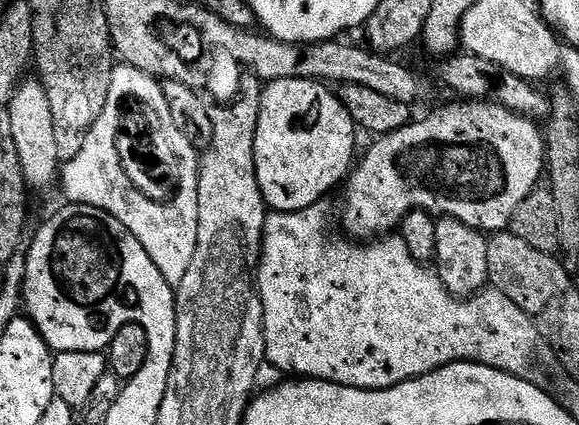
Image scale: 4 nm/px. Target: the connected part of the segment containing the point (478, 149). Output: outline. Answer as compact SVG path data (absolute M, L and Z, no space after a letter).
M464 99L456 104L460 105L444 105L441 109L434 110L429 117L422 118L421 121L420 118L413 120L412 124L402 127L393 133L387 133L384 137L376 137L373 140L374 143L369 147L368 154L364 157L364 162L361 165L359 162L351 170L350 176L343 186L343 189L345 188L344 202L340 205L340 221L344 224L345 230L343 229L343 232L349 238L355 239L360 243L367 243L373 239L379 239L391 234L399 226L402 218L410 215L410 211L415 209L424 209L427 213L431 213L437 218L453 217L455 220L465 224L466 227L481 231L504 231L511 226L514 211L518 211L518 207L522 207L524 200L535 191L537 185L541 184L542 178L545 176L545 134L542 132L541 126L533 118L518 115L514 111L510 111L501 105L496 105L492 101L469 101Z

